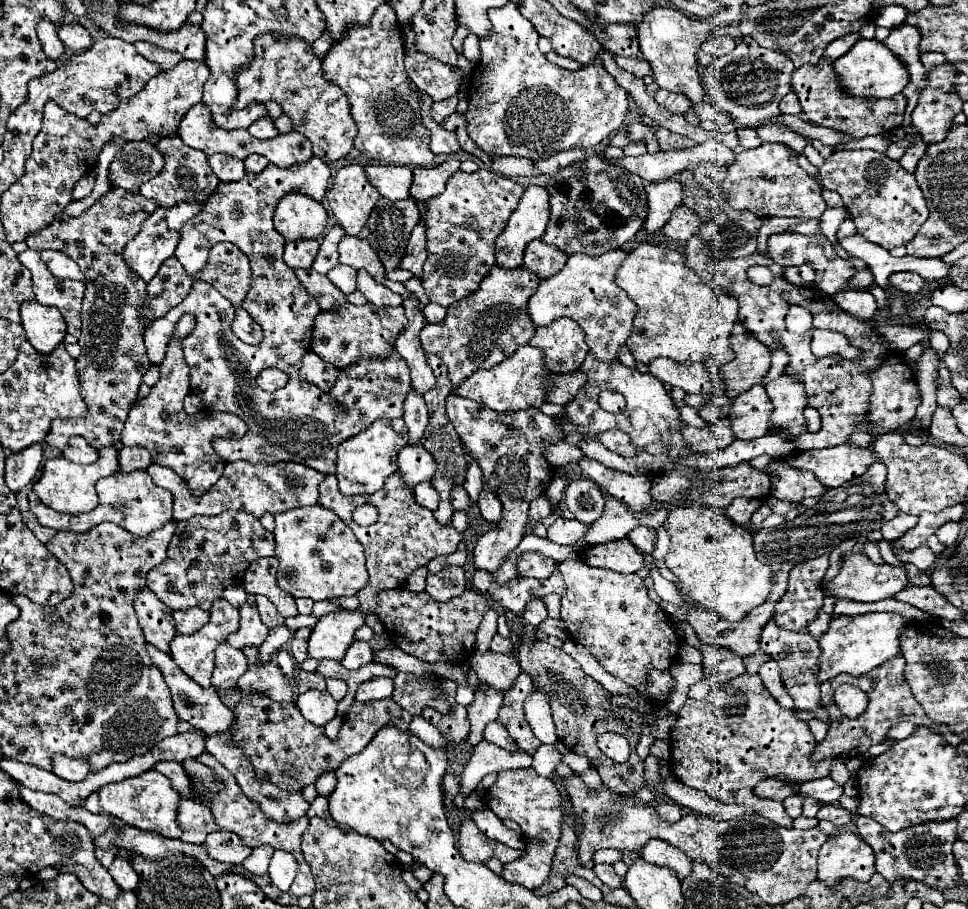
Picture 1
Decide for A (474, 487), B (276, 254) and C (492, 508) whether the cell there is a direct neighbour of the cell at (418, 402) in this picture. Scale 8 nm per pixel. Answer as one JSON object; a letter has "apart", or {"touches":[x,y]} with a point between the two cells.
{"A":"apart","B":{"touches":[403,403]},"C":"apart"}

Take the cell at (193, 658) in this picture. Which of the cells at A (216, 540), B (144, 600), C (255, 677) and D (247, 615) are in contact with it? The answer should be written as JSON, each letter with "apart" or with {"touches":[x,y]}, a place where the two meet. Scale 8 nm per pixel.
{"A":{"touches":[214,601]},"B":{"touches":[170,642]},"C":"apart","D":{"touches":[238,626]}}

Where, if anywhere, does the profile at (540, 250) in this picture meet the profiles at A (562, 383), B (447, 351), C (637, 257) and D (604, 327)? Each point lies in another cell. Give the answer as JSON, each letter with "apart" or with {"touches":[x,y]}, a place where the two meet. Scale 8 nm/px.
{"A":"apart","B":{"touches":[531,271]},"C":"apart","D":{"touches":[555,273]}}

